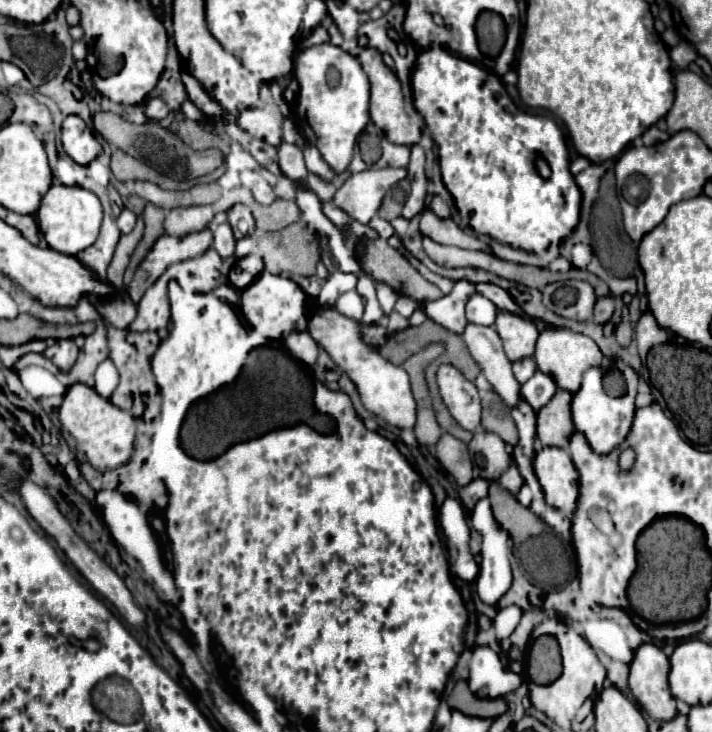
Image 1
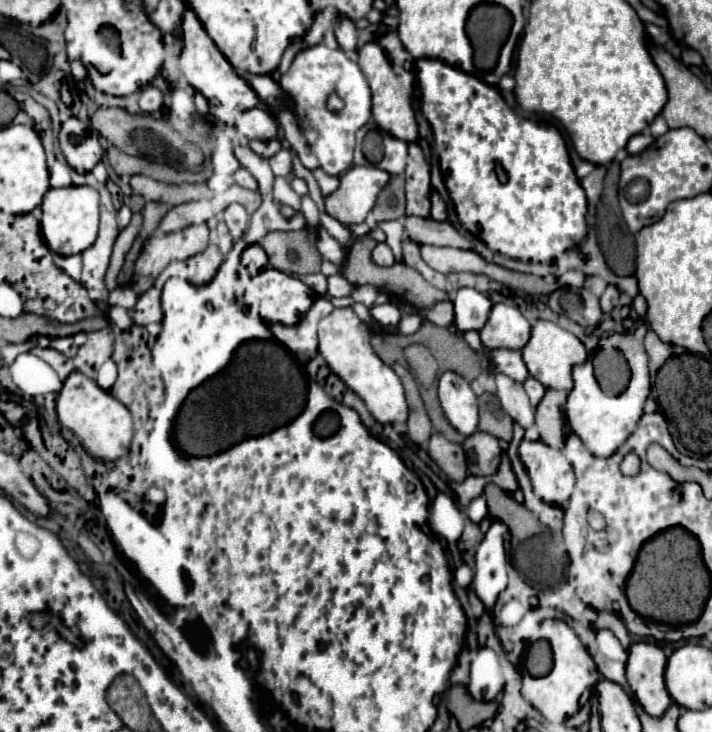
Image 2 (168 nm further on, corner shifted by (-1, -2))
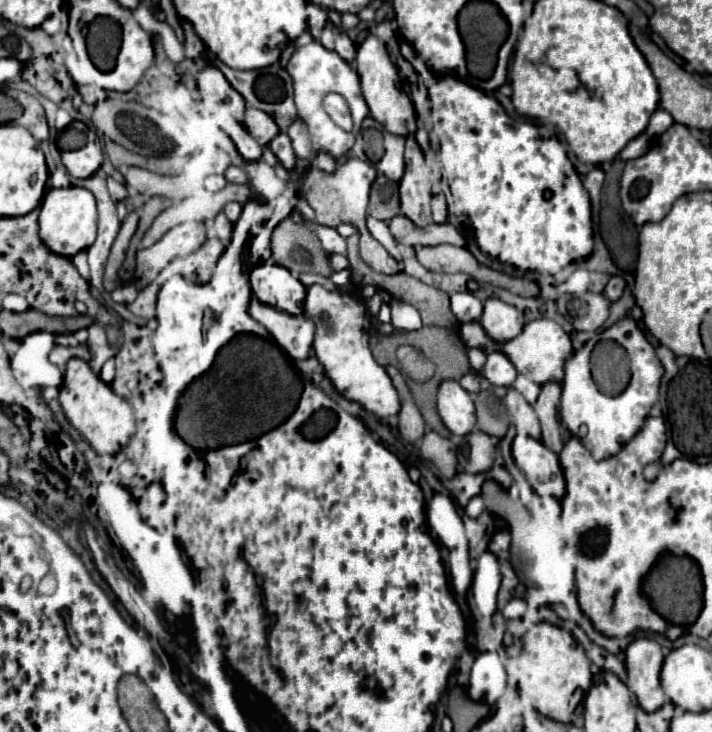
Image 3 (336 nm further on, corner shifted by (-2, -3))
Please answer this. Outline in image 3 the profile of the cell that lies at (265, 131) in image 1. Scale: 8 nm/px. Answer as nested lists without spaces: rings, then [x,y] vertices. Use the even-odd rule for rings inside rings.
[[[248,107],[246,109],[246,127],[250,131],[250,135],[262,145],[266,147],[278,133],[278,125],[274,123],[274,119],[270,115],[266,115],[264,111],[258,111],[256,107]]]

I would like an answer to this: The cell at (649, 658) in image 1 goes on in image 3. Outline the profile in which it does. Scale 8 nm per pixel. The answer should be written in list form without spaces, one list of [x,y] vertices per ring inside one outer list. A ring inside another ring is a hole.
[[[640,637],[632,641],[624,651],[624,665],[628,679],[626,683],[636,695],[640,709],[656,711],[666,701],[664,689],[660,685],[660,667],[664,661],[664,651],[654,639]]]

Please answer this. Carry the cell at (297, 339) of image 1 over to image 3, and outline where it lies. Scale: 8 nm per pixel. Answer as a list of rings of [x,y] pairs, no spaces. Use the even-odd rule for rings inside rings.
[[[250,299],[248,313],[252,319],[262,323],[268,333],[276,339],[276,343],[292,357],[306,359],[310,355],[312,339],[314,339],[314,323],[304,315],[290,315],[278,311],[270,305],[258,303],[258,299]]]

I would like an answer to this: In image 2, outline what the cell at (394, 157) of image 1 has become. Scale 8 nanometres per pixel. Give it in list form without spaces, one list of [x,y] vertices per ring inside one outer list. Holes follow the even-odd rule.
[[[383,138],[383,148],[385,148],[385,156],[383,160],[377,164],[381,170],[397,176],[403,174],[405,164],[407,164],[407,142],[397,142],[397,138]]]

